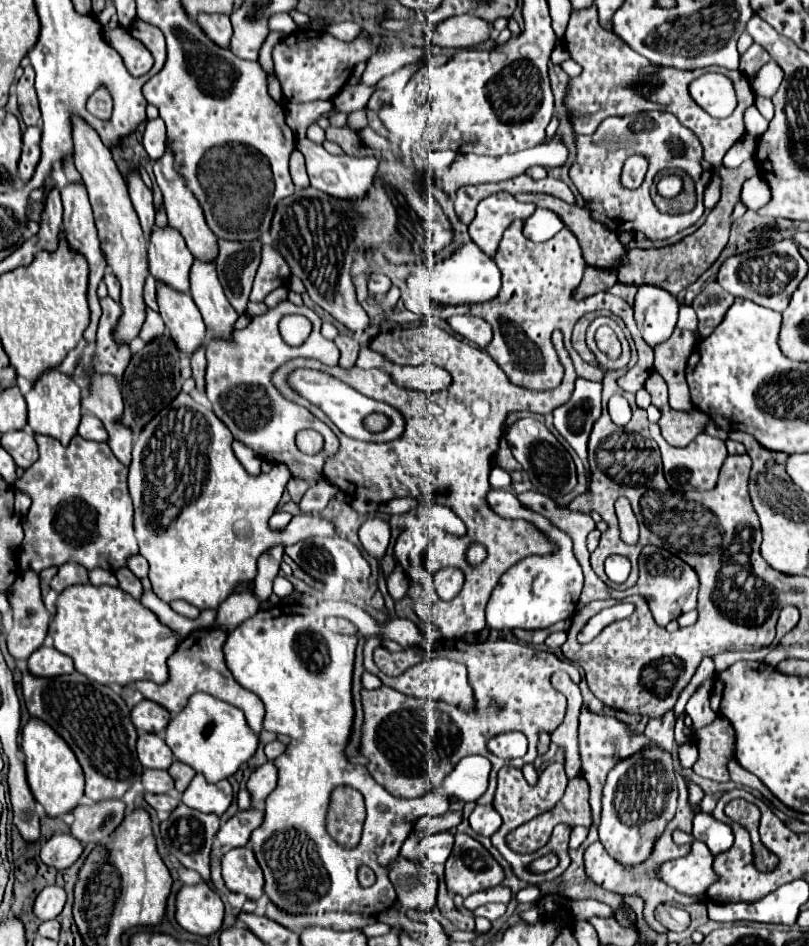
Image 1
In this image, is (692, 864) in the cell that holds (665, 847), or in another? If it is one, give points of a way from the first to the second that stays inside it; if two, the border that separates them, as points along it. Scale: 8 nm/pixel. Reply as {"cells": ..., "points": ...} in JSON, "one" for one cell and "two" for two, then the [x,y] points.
{"cells":"two","points":[[689,849],[690,853],[686,857],[666,860],[656,870],[656,876],[663,883],[669,885],[669,887],[679,891],[679,893],[705,896]]}

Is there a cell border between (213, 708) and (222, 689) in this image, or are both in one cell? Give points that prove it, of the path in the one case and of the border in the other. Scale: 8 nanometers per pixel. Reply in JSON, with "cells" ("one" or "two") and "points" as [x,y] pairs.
{"cells":"two","points":[[172,716],[178,715],[185,708],[191,695],[200,692],[208,693],[233,707],[241,709],[250,730],[258,736]]}

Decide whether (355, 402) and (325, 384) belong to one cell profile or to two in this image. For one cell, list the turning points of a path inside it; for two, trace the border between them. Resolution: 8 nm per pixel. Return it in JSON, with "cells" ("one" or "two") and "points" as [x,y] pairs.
{"cells":"one","points":[[340,396]]}

